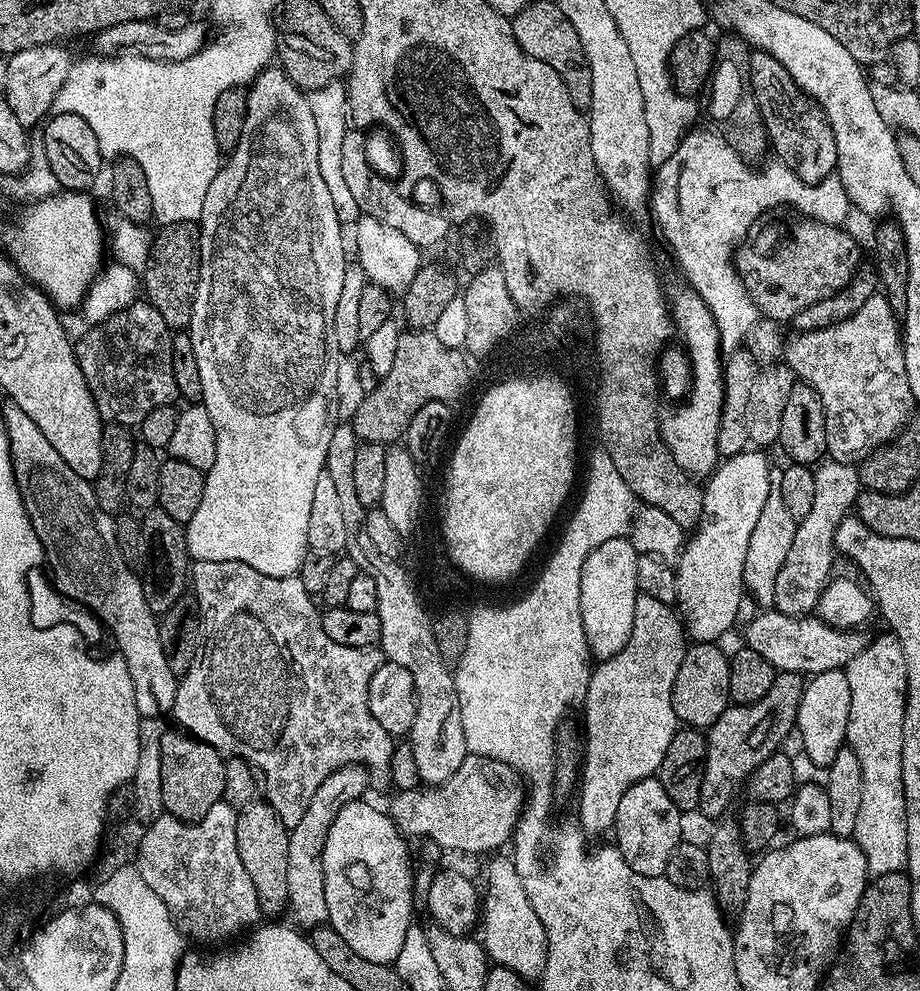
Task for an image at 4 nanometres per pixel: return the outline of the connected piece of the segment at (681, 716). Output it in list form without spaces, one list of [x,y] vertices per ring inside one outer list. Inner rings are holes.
[[[693,643],[685,651],[678,678],[674,678],[672,705],[681,725],[706,730],[730,707],[730,656],[720,649],[719,643]]]

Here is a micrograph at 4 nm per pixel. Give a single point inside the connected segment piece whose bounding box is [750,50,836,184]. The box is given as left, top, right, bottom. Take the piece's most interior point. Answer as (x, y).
(797, 130)

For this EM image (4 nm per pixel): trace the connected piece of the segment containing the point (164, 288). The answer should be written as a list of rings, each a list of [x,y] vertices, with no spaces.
[[[187,220],[165,224],[159,231],[153,235],[149,260],[142,273],[142,292],[154,310],[162,314],[169,329],[184,330],[192,317],[200,277],[200,225]]]

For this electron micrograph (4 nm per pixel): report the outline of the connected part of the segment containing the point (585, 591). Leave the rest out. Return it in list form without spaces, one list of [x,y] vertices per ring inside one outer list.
[[[615,536],[592,549],[580,571],[580,609],[588,650],[597,661],[608,660],[626,646],[639,592],[638,553],[631,539]]]

